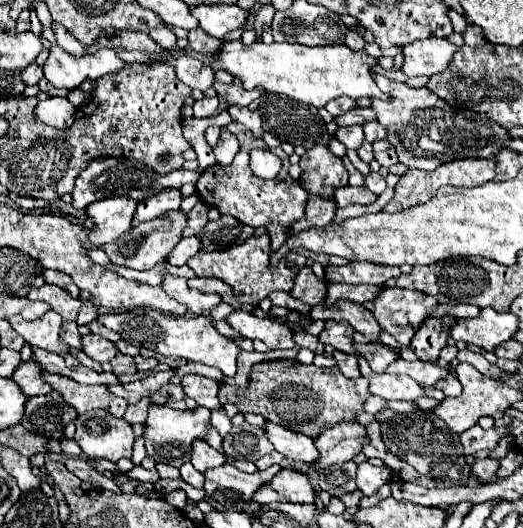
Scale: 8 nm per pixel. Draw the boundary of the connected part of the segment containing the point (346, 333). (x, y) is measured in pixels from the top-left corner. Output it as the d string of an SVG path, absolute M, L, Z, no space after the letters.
M328 319L324 331L318 335L318 339L320 339L320 343L334 347L336 351L354 353L354 347L352 347L352 345L354 345L352 333L354 333L354 329L352 329L350 323Z

